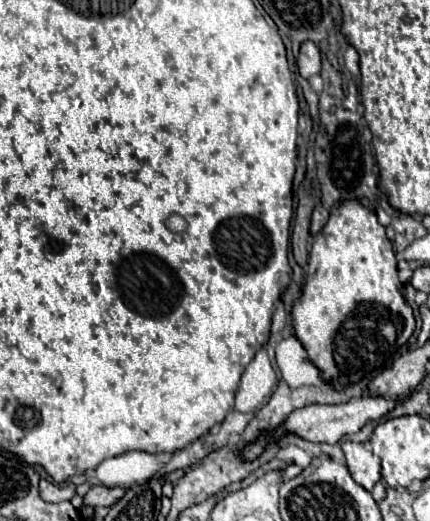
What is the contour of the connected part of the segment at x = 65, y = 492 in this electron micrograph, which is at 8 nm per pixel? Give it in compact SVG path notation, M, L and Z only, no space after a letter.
M41 479L39 483L39 491L41 491L41 499L43 501L51 501L51 503L59 503L59 501L67 501L75 495L75 485L73 483L51 483L47 479Z

